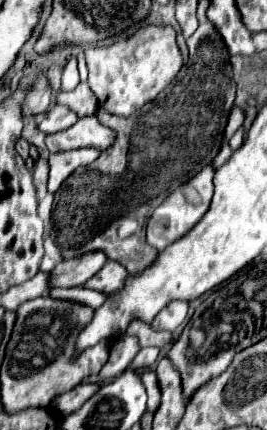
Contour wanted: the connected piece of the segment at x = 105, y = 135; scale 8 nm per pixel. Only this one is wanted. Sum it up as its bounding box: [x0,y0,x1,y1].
[45,118,115,152]

